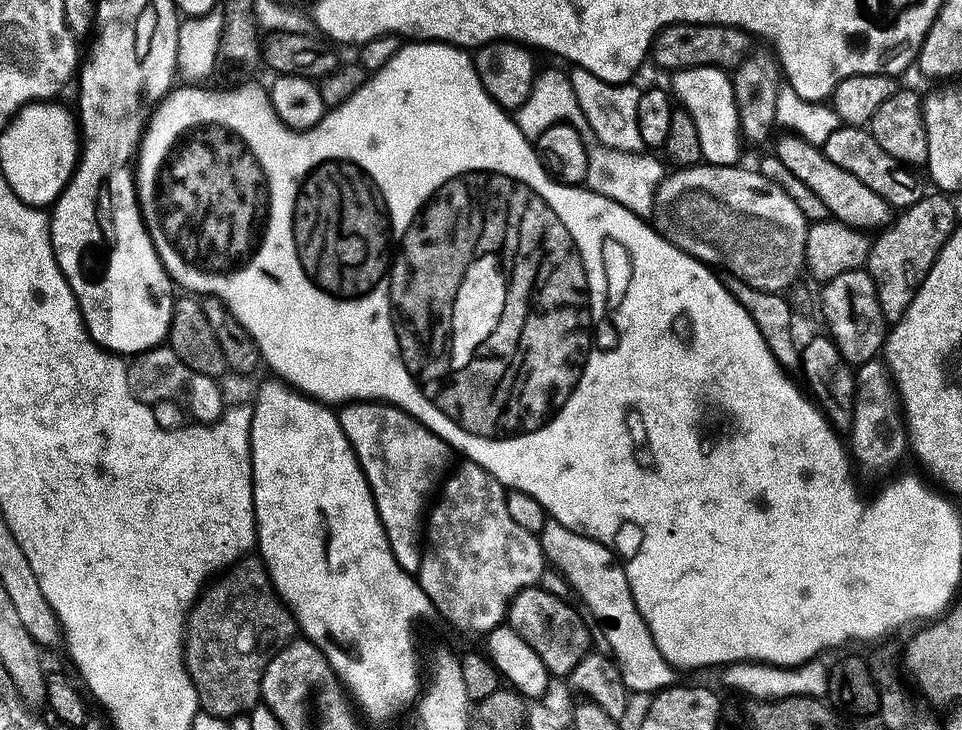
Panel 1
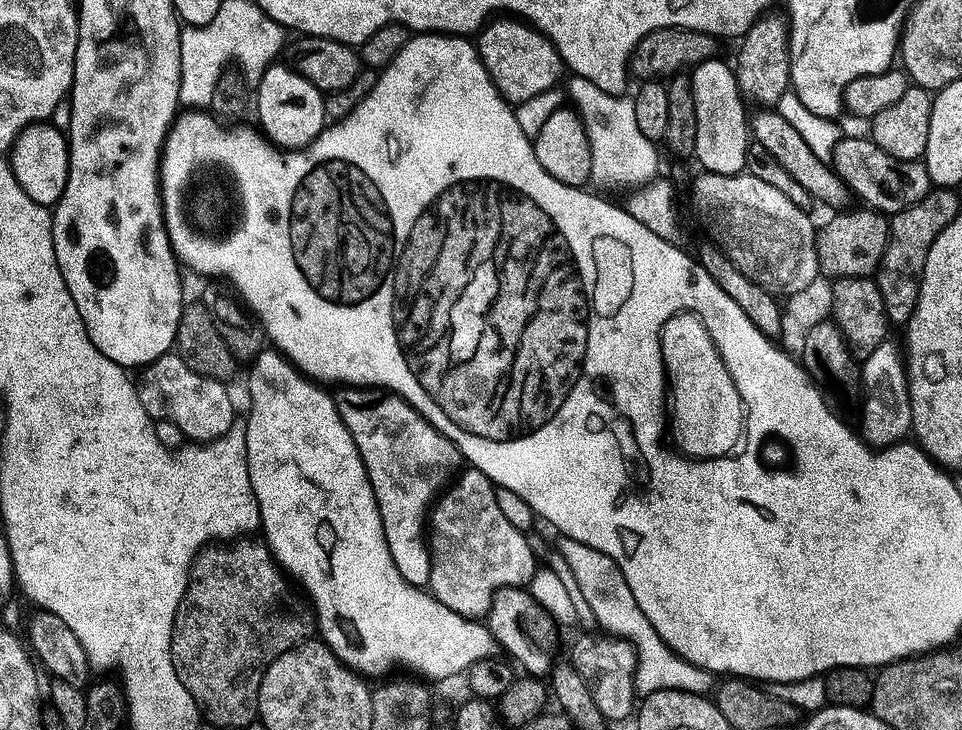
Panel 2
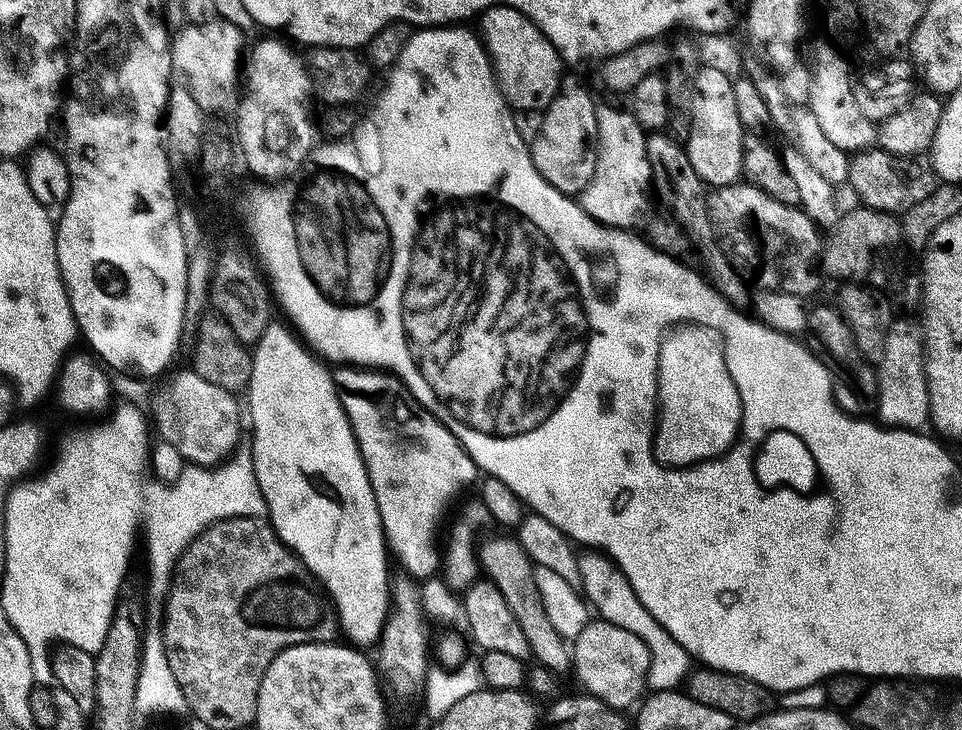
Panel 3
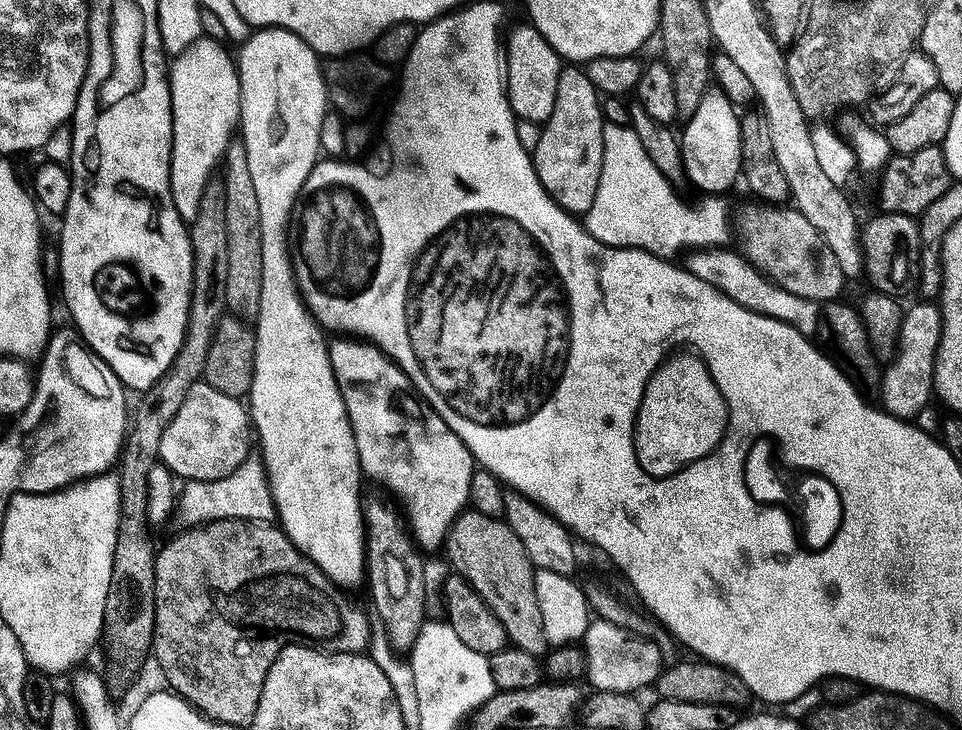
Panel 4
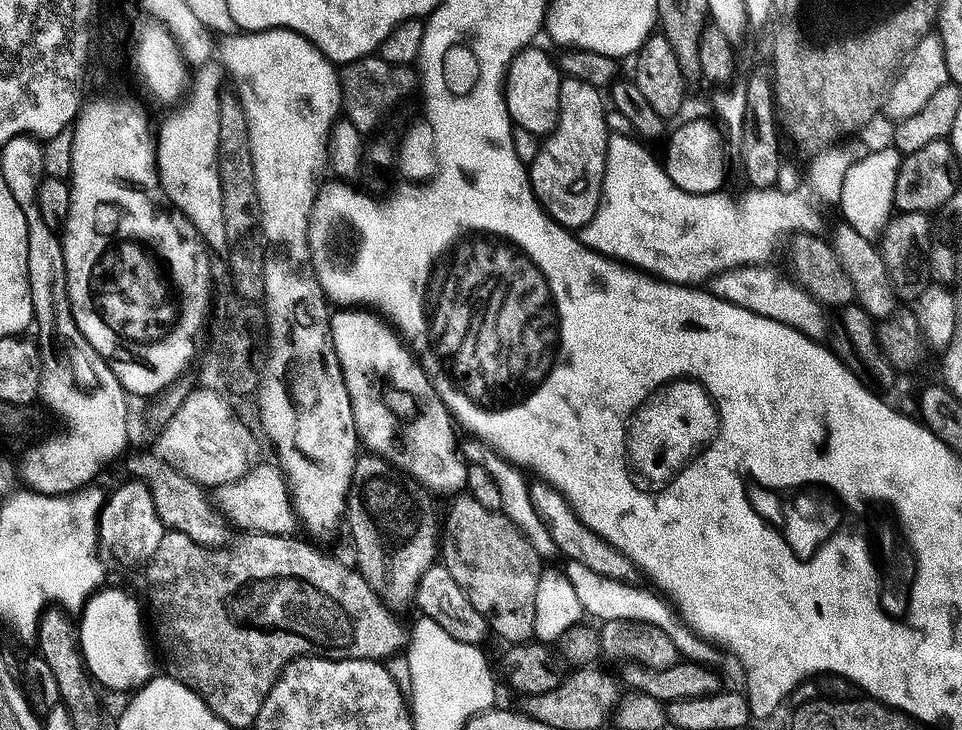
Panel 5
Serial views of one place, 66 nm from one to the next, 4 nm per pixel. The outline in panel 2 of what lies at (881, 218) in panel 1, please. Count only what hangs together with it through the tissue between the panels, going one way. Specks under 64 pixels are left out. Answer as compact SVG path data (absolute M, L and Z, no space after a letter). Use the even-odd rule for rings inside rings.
M760 110L756 113L758 113L757 116L753 115L750 120L751 139L757 145L764 147L778 164L812 196L817 205L825 204L828 208L843 209L847 205L844 203L848 198L850 199L850 191L847 184L836 175L835 167L831 163L819 160L814 150L806 146L806 138L802 138L802 134L798 134L798 130L794 130L794 126L790 126L790 122L786 122L786 118L782 118L779 111Z

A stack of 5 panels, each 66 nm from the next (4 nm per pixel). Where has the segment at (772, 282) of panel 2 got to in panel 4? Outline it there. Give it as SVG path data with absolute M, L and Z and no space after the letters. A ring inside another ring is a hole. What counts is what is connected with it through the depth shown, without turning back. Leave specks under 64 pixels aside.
M758 206L745 212L738 220L738 240L744 243L743 255L763 276L768 276L782 290L798 294L798 298L812 300L824 306L829 301L839 301L844 295L846 277L834 250L826 246L822 234L806 222L804 215L780 206Z

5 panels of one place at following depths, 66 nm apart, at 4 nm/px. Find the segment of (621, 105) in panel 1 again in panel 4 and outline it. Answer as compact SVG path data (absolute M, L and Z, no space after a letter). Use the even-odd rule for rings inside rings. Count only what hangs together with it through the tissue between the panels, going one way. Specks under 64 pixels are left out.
M605 123L604 125L604 157L602 158L602 182L598 182L598 198L594 198L594 206L590 206L587 219L592 220L591 227L608 228L613 224L617 232L610 237L610 243L614 248L632 247L634 250L649 252L655 256L661 256L663 260L671 261L673 258L683 257L693 250L720 250L725 247L728 239L734 236L734 216L728 213L727 199L708 198L705 204L700 204L695 208L692 204L687 204L680 197L681 193L672 187L672 183L654 166L650 154L646 154L646 149L642 147L638 134L629 125L614 125ZM636 216L644 216L644 240L632 240L632 236L627 232L627 228L636 228L640 220Z

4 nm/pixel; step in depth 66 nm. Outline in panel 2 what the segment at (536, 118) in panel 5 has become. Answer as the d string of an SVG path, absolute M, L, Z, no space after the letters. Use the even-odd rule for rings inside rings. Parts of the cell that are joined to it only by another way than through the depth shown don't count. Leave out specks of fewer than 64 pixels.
M519 18L493 19L479 33L478 51L494 86L513 106L534 102L534 98L553 91L556 83L566 76L566 65L560 51L548 41L547 36Z

